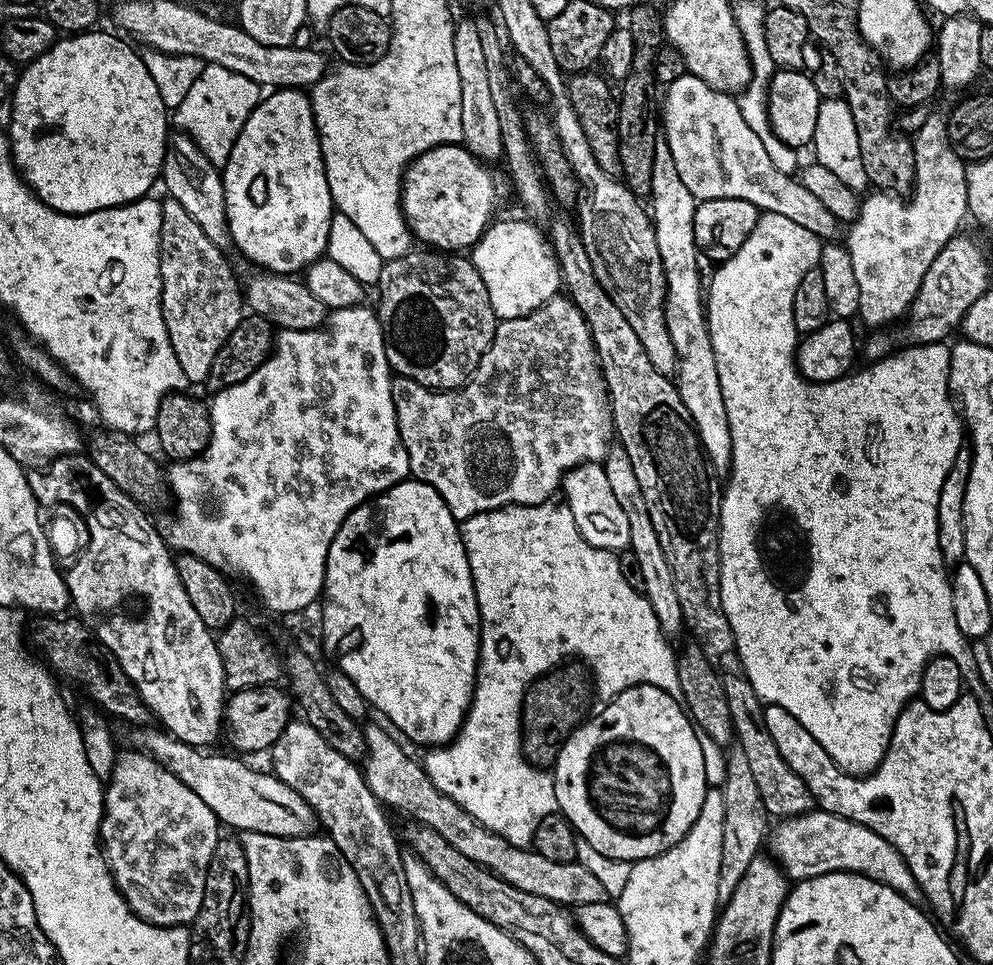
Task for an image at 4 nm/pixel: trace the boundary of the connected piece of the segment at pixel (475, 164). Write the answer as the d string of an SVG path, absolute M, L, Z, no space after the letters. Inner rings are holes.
M439 144L437 148L417 156L402 176L402 211L411 235L424 243L421 245L453 254L477 244L493 219L492 211L496 208L496 180L488 168L491 167L485 161L460 144Z

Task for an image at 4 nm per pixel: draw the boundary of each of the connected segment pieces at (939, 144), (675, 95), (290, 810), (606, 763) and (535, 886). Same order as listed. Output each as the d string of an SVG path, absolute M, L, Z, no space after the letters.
M932 114L926 118L922 128L914 135L914 162L916 163L916 182L907 198L889 194L879 190L873 196L860 200L860 211L851 221L846 247L850 263L854 266L855 281L858 282L860 311L859 319L864 319L868 326L888 326L891 320L899 321L907 313L914 302L918 290L922 286L922 278L926 278L926 270L930 270L930 262L938 258L942 246L950 242L952 236L961 231L960 223L969 215L968 195L966 194L966 164L952 149L948 137L948 122L943 115Z
M683 75L672 84L667 85L662 96L662 138L670 146L670 154L674 154L674 166L678 166L678 175L686 190L696 201L713 200L714 198L738 198L750 202L761 213L773 212L782 214L782 218L790 218L798 222L798 226L810 230L810 234L819 236L821 241L833 239L838 221L834 213L826 210L810 190L800 183L795 175L788 175L778 170L771 162L766 147L754 131L750 130L742 116L742 110L735 95L719 92L702 82L697 76Z
M136 726L131 729L128 740L137 752L154 758L176 778L186 782L210 810L214 810L221 825L228 824L237 833L257 832L267 836L310 836L317 831L316 812L286 782L282 782L271 771L259 772L243 764L235 755L219 756L216 750L201 750L182 742L158 726Z
M635 684L633 688L619 692L603 707L604 709L597 716L589 715L579 728L573 730L572 737L560 748L554 765L556 807L559 815L569 821L577 837L594 850L598 850L598 854L629 862L651 860L652 857L662 854L667 848L677 844L688 833L690 826L694 826L694 818L698 818L698 810L702 810L702 798L706 798L710 786L706 782L706 770L702 767L702 746L698 742L698 729L692 723L683 703L670 698L670 694L658 686Z
M372 724L364 728L364 759L362 771L370 790L387 809L398 810L410 816L411 821L425 828L436 830L454 849L461 851L480 867L488 868L496 876L524 893L550 898L556 904L575 906L607 900L608 891L577 860L575 862L553 862L532 848L518 848L506 842L500 835L482 827L472 815L466 813L452 798L442 794L425 774L423 765L406 754L403 748L380 726Z

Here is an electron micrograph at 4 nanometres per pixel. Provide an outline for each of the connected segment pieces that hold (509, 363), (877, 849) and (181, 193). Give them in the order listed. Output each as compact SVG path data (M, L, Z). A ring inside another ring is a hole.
M557 294L547 300L538 310L513 320L501 320L497 323L496 333L491 346L482 354L478 366L472 371L472 379L461 388L451 390L433 390L414 382L405 376L396 376L392 381L394 410L398 418L398 430L408 455L408 470L415 479L423 484L434 486L440 497L446 502L450 514L457 522L468 520L479 512L492 512L495 508L507 508L510 504L542 504L553 499L564 483L564 476L579 464L599 464L608 455L610 447L610 408L602 395L600 360L596 356L595 343L591 330L583 317L582 310L567 295Z
M813 810L801 816L781 819L771 825L766 848L789 881L809 880L831 872L853 872L890 886L912 904L921 903L920 887L914 874L910 874L910 866L906 866L902 854L898 854L898 850L882 838L882 834L874 834L874 830L846 816Z
M169 135L168 149L164 151L164 167L162 169L162 185L171 199L177 200L202 226L206 238L218 246L225 254L233 251L232 235L228 229L226 218L226 194L224 193L224 177L221 169L212 165L212 160L188 136Z

